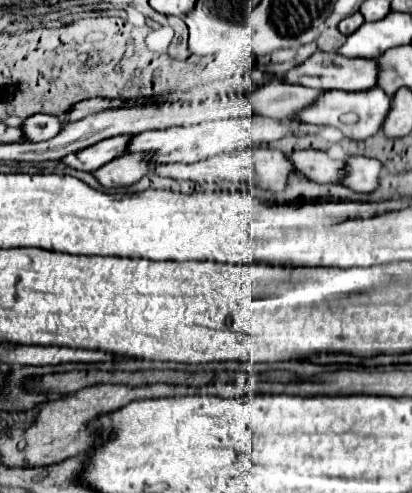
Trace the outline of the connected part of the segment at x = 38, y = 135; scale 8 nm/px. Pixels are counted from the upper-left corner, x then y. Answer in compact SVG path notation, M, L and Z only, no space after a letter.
M34 114L24 120L22 134L24 134L24 140L28 142L42 142L42 140L48 140L50 136L56 136L62 130L62 126L64 124L56 116Z

